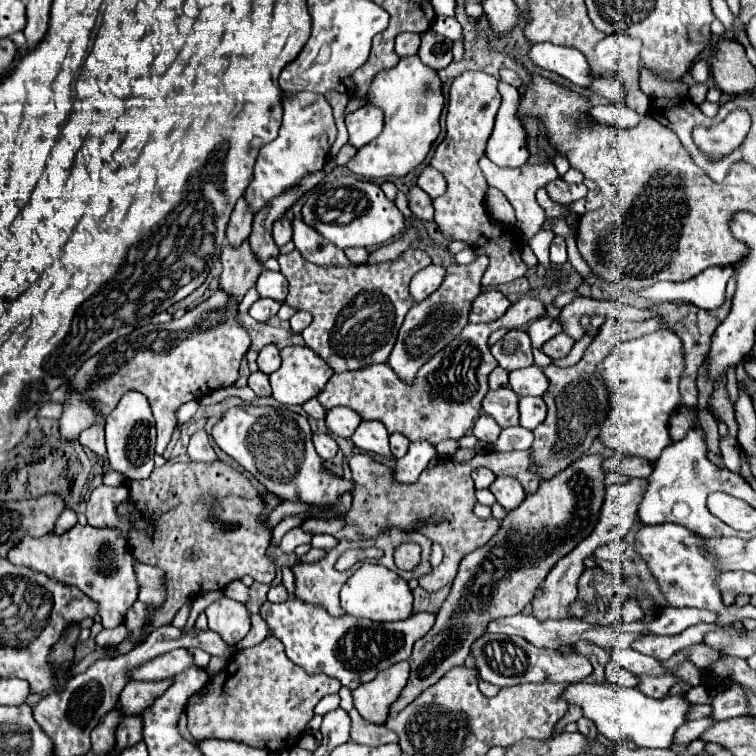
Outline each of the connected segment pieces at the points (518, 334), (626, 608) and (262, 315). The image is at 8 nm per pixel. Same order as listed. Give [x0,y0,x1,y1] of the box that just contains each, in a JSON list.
[[491,331,533,371],[623,601,643,621],[249,299,281,323]]

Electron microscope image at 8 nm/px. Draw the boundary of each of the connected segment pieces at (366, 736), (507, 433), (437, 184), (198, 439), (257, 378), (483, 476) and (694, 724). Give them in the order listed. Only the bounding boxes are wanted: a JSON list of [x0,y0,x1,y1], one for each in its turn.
[[349,709,397,745],[495,425,533,451],[419,167,447,199],[187,429,217,463],[249,371,271,397],[473,467,495,489],[673,717,715,745]]

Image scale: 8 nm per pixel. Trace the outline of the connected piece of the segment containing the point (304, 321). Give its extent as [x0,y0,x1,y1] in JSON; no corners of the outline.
[289,311,313,333]

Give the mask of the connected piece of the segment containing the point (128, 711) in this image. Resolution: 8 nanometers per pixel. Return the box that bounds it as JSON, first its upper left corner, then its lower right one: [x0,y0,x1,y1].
[119,679,173,715]

